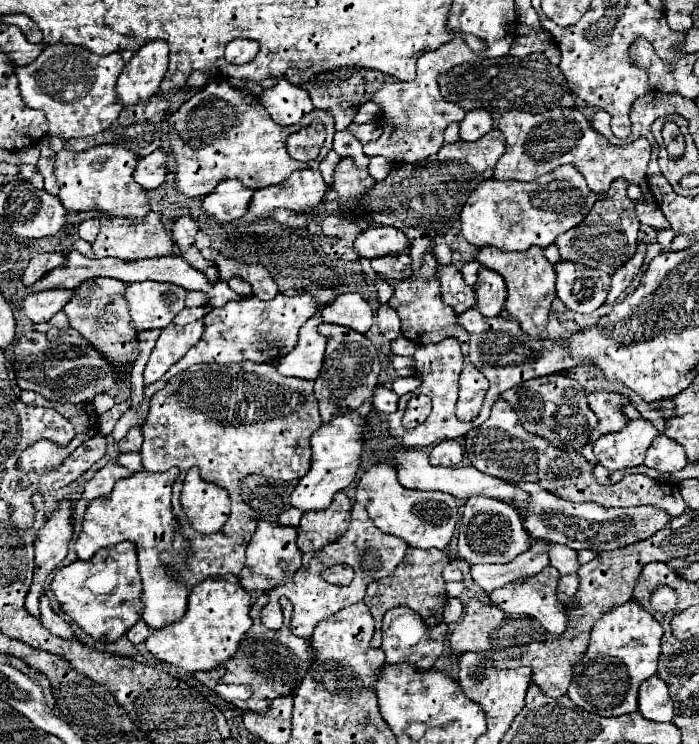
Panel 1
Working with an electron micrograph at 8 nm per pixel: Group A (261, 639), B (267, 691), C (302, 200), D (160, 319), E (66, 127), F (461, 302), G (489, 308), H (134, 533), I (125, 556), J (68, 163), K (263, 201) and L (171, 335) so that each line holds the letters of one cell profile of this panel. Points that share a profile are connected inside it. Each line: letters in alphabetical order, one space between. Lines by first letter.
A B
C K
D
E
F
G
H
I
J
L

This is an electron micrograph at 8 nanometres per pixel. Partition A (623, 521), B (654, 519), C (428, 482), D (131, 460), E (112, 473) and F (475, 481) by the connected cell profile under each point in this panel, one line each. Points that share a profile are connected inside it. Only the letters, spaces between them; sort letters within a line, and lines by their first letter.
A B
C F
D
E

